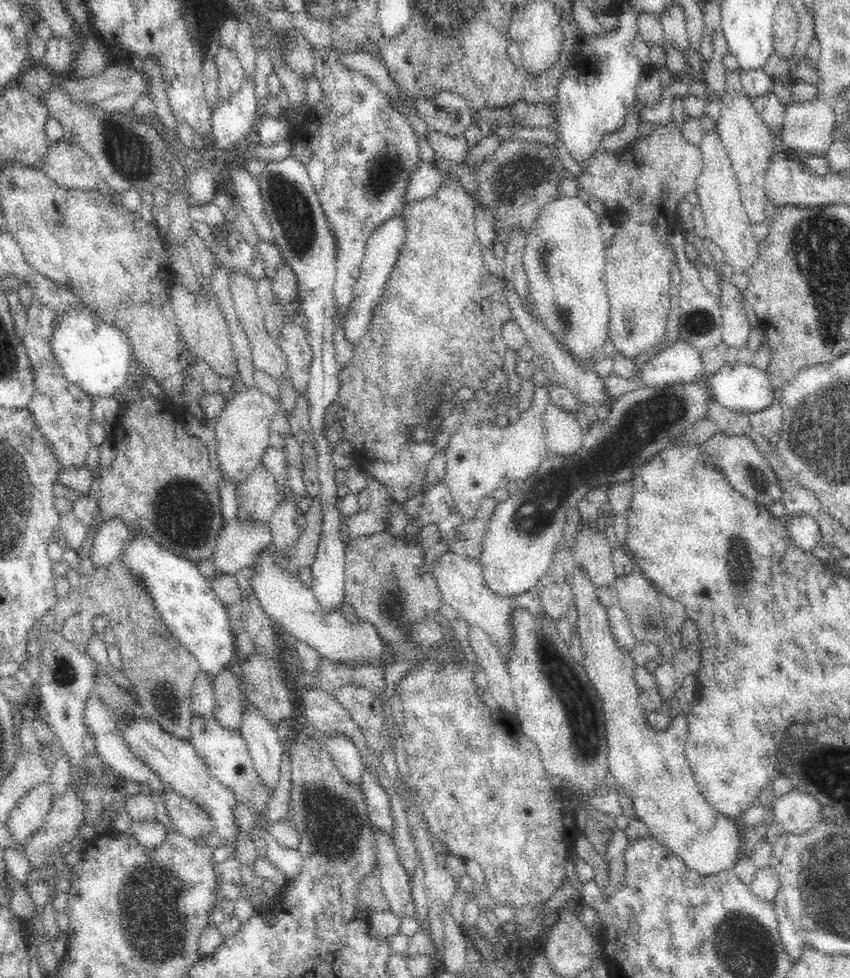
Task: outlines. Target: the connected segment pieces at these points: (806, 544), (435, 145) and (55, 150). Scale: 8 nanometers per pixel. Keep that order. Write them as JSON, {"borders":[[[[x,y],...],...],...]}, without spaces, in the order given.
{"borders":[[[[792,514],[785,523],[792,539],[792,545],[797,549],[811,553],[816,546],[822,544],[821,528],[812,515]]],[[[428,129],[426,140],[434,150],[437,160],[462,164],[468,152],[468,144],[464,135],[446,135]]],[[[62,139],[49,144],[42,170],[61,188],[87,191],[97,189],[102,182],[94,164],[82,146]]]]}

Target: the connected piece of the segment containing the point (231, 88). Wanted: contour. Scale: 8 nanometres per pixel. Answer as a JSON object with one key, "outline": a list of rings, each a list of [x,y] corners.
{"outline":[[[221,46],[215,57],[218,68],[218,94],[220,100],[227,99],[234,94],[245,79],[244,67],[240,63],[238,55],[232,48]]]}

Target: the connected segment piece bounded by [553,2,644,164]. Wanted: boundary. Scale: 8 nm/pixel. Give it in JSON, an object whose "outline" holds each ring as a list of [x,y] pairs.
{"outline":[[[627,2],[621,5],[617,17],[618,28],[599,36],[584,34],[582,29],[576,28],[578,46],[558,84],[558,101],[553,104],[558,123],[556,131],[571,158],[579,164],[586,163],[595,154],[604,136],[612,135],[624,126],[637,102],[637,86],[644,70],[634,54],[632,42],[640,36],[640,17]]]}

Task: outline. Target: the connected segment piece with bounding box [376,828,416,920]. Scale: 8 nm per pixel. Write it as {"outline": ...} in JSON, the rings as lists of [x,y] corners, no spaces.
{"outline":[[[376,828],[378,837],[378,863],[381,888],[389,902],[389,911],[397,918],[416,918],[416,906],[412,896],[412,882],[408,878],[408,872],[403,867],[397,850],[384,830]]]}

